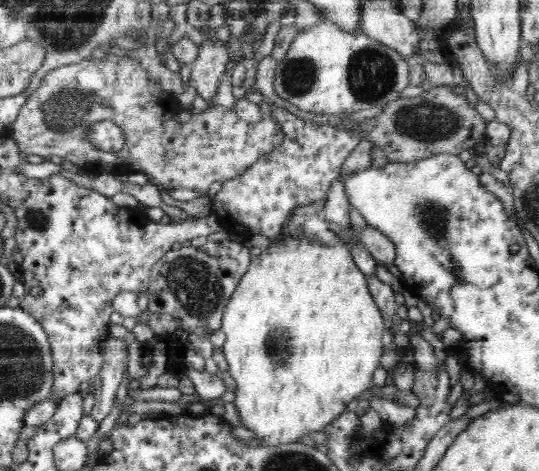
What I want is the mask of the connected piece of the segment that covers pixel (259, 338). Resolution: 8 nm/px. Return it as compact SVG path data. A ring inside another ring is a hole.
M302 227L302 233L298 236L280 237L277 243L261 251L258 256L252 257L248 271L240 278L234 293L226 304L222 331L226 334L226 342L221 349L227 360L230 375L236 382L236 409L245 427L254 432L256 438L249 443L250 446L277 446L281 443L294 443L300 441L300 437L309 437L313 431L322 431L332 420L335 420L344 412L346 406L367 390L374 386L372 374L380 368L380 357L383 355L383 324L382 312L376 306L374 298L369 290L369 283L364 272L356 266L351 248L337 237L337 241L331 245L323 245L312 237Z

